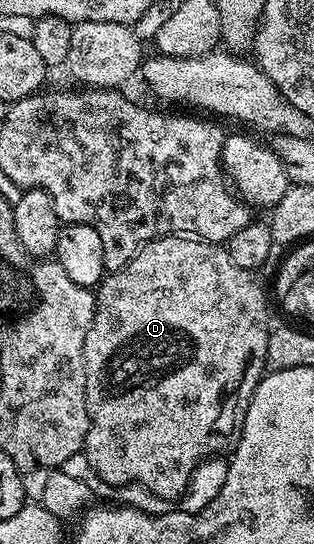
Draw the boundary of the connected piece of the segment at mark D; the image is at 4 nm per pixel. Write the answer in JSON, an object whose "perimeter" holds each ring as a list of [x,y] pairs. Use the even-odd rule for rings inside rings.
{"perimeter":[[[162,236],[152,240],[149,244],[143,244],[134,254],[134,258],[122,270],[105,275],[95,289],[96,293],[96,309],[94,310],[94,318],[90,322],[90,330],[86,334],[86,342],[84,343],[84,365],[86,366],[86,406],[90,414],[90,430],[86,434],[86,442],[83,446],[83,453],[88,457],[90,466],[96,472],[96,475],[104,481],[105,485],[112,484],[141,484],[148,492],[153,492],[156,496],[161,496],[164,500],[175,501],[184,495],[188,488],[188,480],[192,477],[192,471],[197,468],[203,460],[219,457],[221,454],[231,453],[236,443],[240,440],[240,431],[244,425],[246,418],[246,410],[250,406],[250,398],[254,394],[254,390],[260,384],[261,376],[265,375],[266,365],[268,363],[268,355],[266,354],[266,346],[268,345],[268,333],[270,331],[270,323],[268,324],[268,300],[264,297],[264,288],[256,281],[258,278],[256,272],[250,270],[242,270],[242,266],[238,266],[230,258],[227,247],[213,244],[210,240],[202,240],[191,236]]]}

